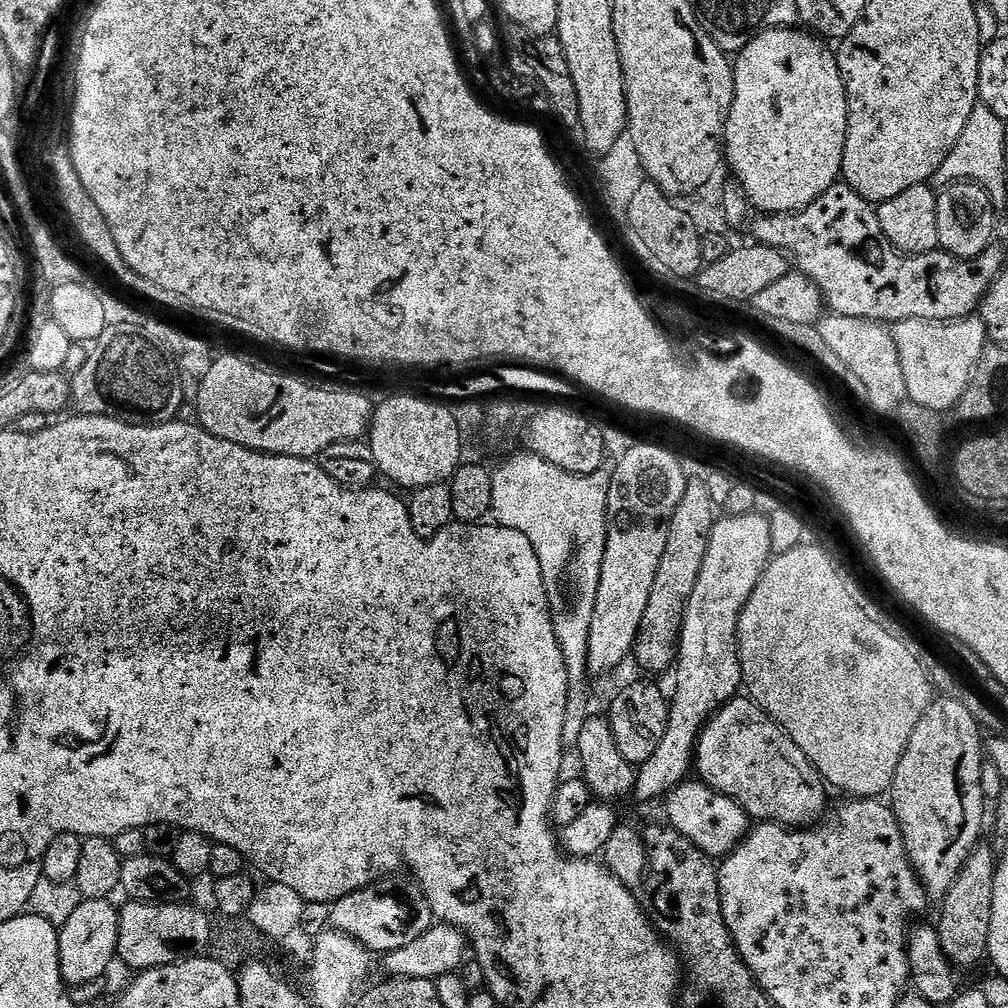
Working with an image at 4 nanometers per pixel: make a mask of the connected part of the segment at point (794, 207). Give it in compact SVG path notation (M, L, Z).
M795 27L769 28L754 36L746 47L741 48L735 57L732 81L734 82L734 100L728 111L728 120L724 123L724 156L726 164L732 167L736 180L742 192L749 201L754 202L764 214L777 212L801 212L806 206L813 204L818 197L841 179L844 170L844 147L848 133L848 92L844 88L844 76L840 73L840 61L837 53L827 48L823 39L809 34L807 31L796 32Z

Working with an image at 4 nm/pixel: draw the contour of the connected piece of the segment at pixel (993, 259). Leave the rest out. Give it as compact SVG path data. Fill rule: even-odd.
M990 246L974 259L952 256L943 250L933 250L920 254L909 254L910 259L920 260L920 266L924 268L926 288L930 294L930 300L936 306L948 308L948 320L965 319L973 315L980 305L985 293L990 289L992 281L1000 274L1003 265L1002 254L996 246Z

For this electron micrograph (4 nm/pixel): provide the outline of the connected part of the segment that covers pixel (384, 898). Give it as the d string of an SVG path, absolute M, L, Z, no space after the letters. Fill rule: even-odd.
M381 878L368 885L367 888L359 888L357 892L351 892L341 900L335 901L331 905L332 920L335 931L345 932L350 938L354 938L363 948L368 949L369 953L387 954L414 942L423 932L433 927L432 912L428 909L428 904L423 900L421 889L417 887L411 879L392 880L396 878Z

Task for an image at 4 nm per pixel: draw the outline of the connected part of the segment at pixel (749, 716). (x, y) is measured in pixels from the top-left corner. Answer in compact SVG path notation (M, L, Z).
M732 698L724 705L725 708L703 725L699 739L694 749L694 772L701 776L703 783L714 792L721 792L729 801L741 804L756 822L771 822L783 824L790 828L811 826L825 815L824 788L822 779L816 767L798 750L798 746L788 736L788 733L769 718L768 713L751 698Z

